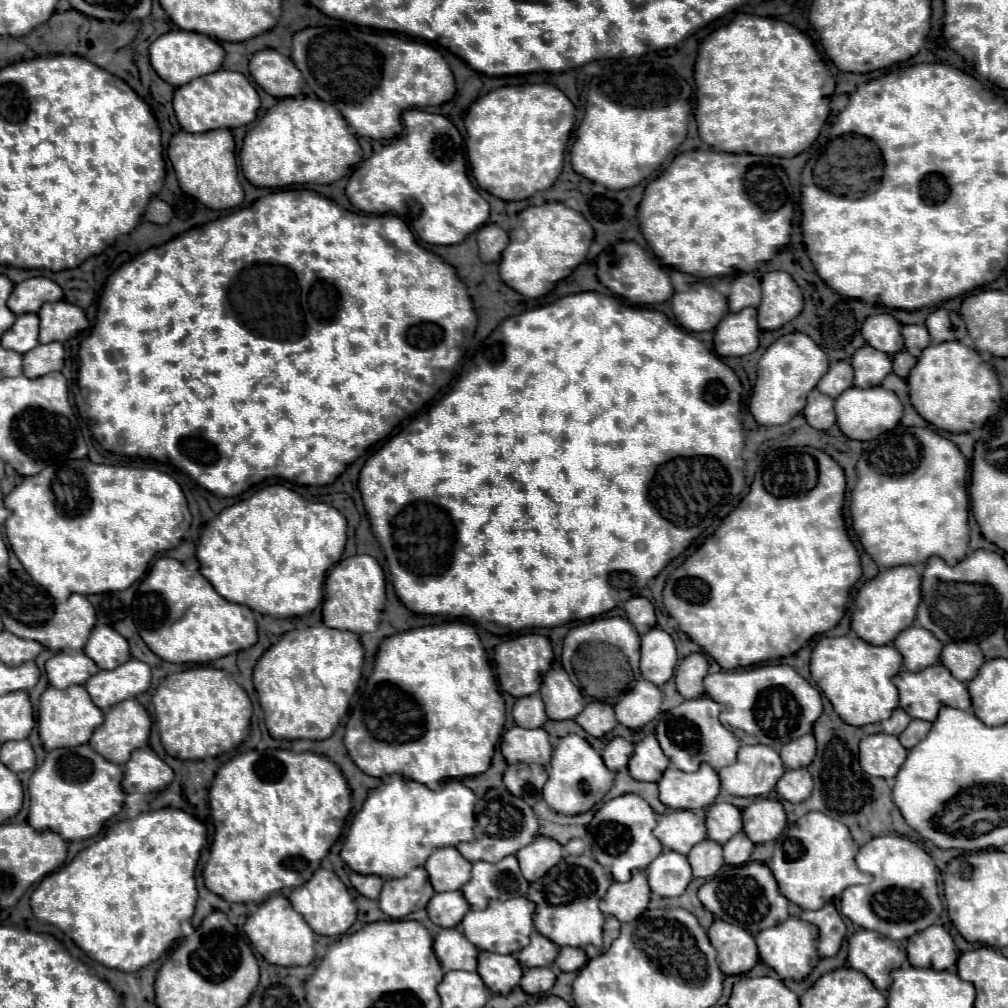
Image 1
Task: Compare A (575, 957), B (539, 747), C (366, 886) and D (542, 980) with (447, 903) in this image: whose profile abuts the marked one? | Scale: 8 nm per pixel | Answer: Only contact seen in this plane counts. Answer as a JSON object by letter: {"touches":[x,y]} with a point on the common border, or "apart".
{"A":"apart","B":"apart","C":"apart","D":"apart"}

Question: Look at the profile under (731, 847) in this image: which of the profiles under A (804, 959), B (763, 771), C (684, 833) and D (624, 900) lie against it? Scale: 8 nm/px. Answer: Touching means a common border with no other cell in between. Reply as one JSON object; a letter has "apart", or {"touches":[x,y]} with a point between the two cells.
{"A":"apart","B":"apart","C":"apart","D":"apart"}

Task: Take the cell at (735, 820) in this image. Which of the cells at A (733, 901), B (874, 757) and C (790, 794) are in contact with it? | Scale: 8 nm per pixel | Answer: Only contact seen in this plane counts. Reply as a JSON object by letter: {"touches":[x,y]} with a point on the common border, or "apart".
{"A":"apart","B":"apart","C":"apart"}

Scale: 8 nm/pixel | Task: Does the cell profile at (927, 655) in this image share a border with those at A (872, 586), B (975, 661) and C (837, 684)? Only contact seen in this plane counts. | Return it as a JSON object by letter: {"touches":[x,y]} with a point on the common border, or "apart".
{"A":{"touches":[901,631]},"B":{"touches":[941,652]},"C":{"touches":[900,653]}}

